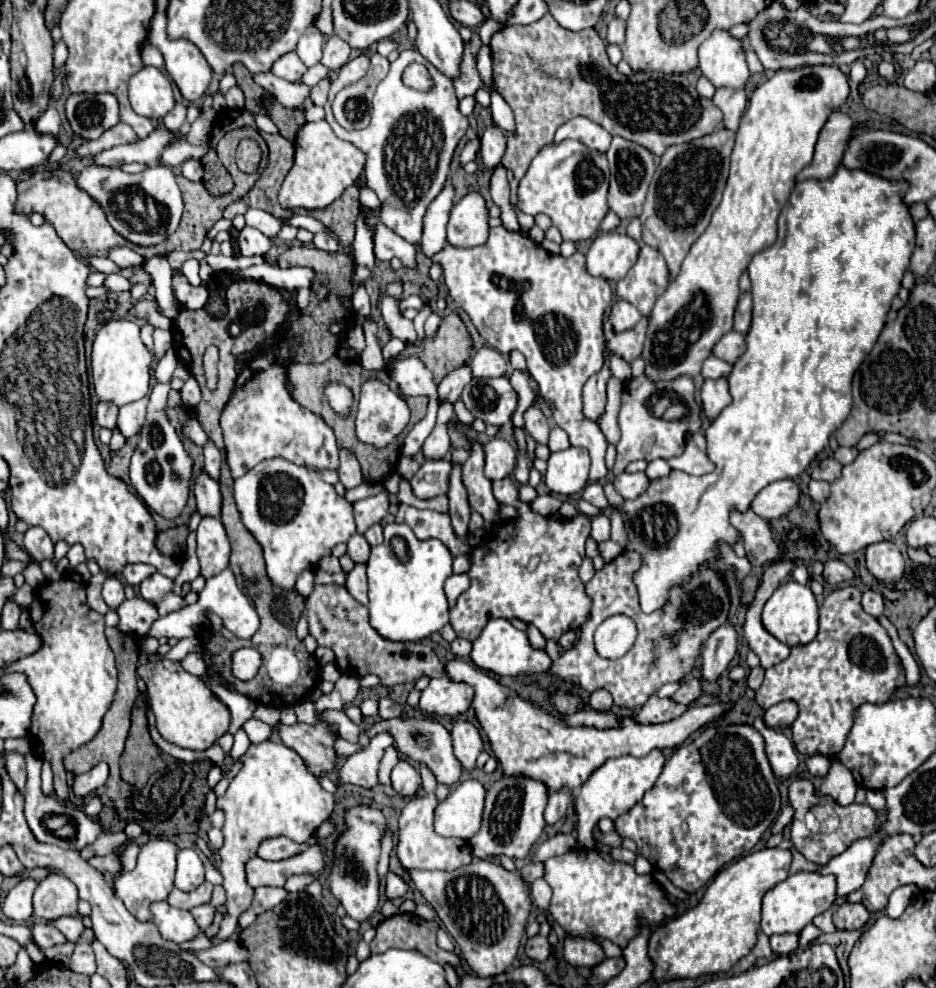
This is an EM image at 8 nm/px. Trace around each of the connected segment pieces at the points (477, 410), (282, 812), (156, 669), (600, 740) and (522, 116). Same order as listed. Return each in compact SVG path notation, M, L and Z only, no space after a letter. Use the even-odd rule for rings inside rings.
M472 378L462 392L466 408L484 424L504 426L512 420L518 404L518 392L510 386L508 378Z
M268 740L258 746L250 746L248 752L240 758L242 770L230 782L224 796L218 798L216 806L224 810L224 844L220 852L220 872L224 876L226 890L226 914L222 918L216 940L228 940L238 930L238 916L250 906L254 890L246 884L244 864L250 854L256 854L256 848L262 840L272 836L286 836L298 844L308 842L316 828L330 816L334 808L334 794L326 792L318 780L308 772L306 764L300 760L292 748Z
M156 660L138 666L138 676L146 682L150 708L156 716L160 736L180 748L208 750L230 726L228 706L206 686L200 676L186 672L180 662Z
M452 660L446 664L448 676L458 682L474 686L472 708L490 740L492 752L508 776L528 776L542 780L550 792L568 786L570 790L580 788L588 776L600 768L608 758L632 754L646 756L650 750L678 748L692 732L700 730L708 722L722 718L730 712L732 702L714 702L706 706L690 706L680 718L662 724L640 724L632 716L622 716L616 728L588 728L588 726L568 726L560 714L546 712L532 700L518 696L512 688L502 686L498 680L490 678L486 672L476 668L466 660Z
M544 14L540 20L528 26L502 28L500 32L492 36L490 48L492 48L492 58L494 58L496 90L510 104L510 108L514 110L514 118L516 118L516 130L506 132L508 148L502 158L502 164L504 168L514 172L514 180L510 182L510 202L524 230L530 230L534 226L534 218L530 214L518 212L516 206L518 183L524 176L524 172L528 170L528 164L532 162L532 158L540 152L540 148L554 142L554 132L566 120L574 116L586 116L592 122L604 126L612 136L622 136L626 140L632 140L648 148L656 156L662 156L666 148L672 144L690 142L694 138L714 132L722 124L722 112L712 104L712 100L698 96L696 88L688 84L688 78L684 74L636 72L636 82L626 82L626 76L618 74L614 66L610 64L606 56L606 46L594 28L584 28L580 32L568 32L566 28L560 28L560 24L550 14Z

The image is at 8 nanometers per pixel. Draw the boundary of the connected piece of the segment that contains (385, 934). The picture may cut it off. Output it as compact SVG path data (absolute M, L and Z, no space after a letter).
M408 912L396 914L378 924L376 936L370 942L370 950L374 954L386 952L388 948L418 950L420 954L438 962L438 954L448 954L448 952L438 948L436 930L438 930L436 920L422 920L418 916L410 916Z

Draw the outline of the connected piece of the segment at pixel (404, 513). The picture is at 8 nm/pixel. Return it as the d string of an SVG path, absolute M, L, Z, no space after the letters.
M400 504L396 522L408 524L420 540L438 538L450 552L468 554L468 558L470 558L470 570L468 570L470 588L458 598L456 606L450 610L450 624L460 638L476 640L476 636L480 636L480 632L484 630L484 624L488 624L488 620L520 618L524 622L532 622L544 634L544 638L558 640L564 632L580 628L580 624L590 614L592 602L586 596L584 584L578 578L578 568L586 556L584 546L590 536L590 518L584 514L576 514L570 520L564 520L564 518L556 520L554 516L542 516L542 514L534 512L534 530L500 530L500 534L490 534L480 546L470 546L468 538L456 536L448 514L440 514L434 510L418 510L414 506Z

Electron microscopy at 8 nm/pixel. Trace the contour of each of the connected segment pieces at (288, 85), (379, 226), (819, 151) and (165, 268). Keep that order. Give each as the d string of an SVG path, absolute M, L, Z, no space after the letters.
M266 72L266 74L258 74L254 76L254 80L264 88L268 90L270 94L274 94L280 104L284 104L286 108L300 108L304 106L304 102L308 100L308 92L312 90L310 86L306 84L298 84L298 82L288 82L284 78L278 78L274 76L272 72Z
M360 206L360 216L364 216L364 220L368 220L368 224L372 224L372 240L374 240L374 254L376 260L392 260L394 256L402 260L404 266L408 268L416 268L416 260L414 260L414 246L408 244L404 238L396 236L396 232L392 232L382 220L378 212L372 212L372 208L364 208Z
M834 112L820 132L812 162L796 176L796 180L802 182L808 178L814 180L830 178L840 166L850 136L852 136L852 120L842 112Z
M152 256L144 262L144 270L152 276L152 284L156 288L156 300L162 308L162 312L174 320L178 314L178 306L172 302L172 268L164 256Z

